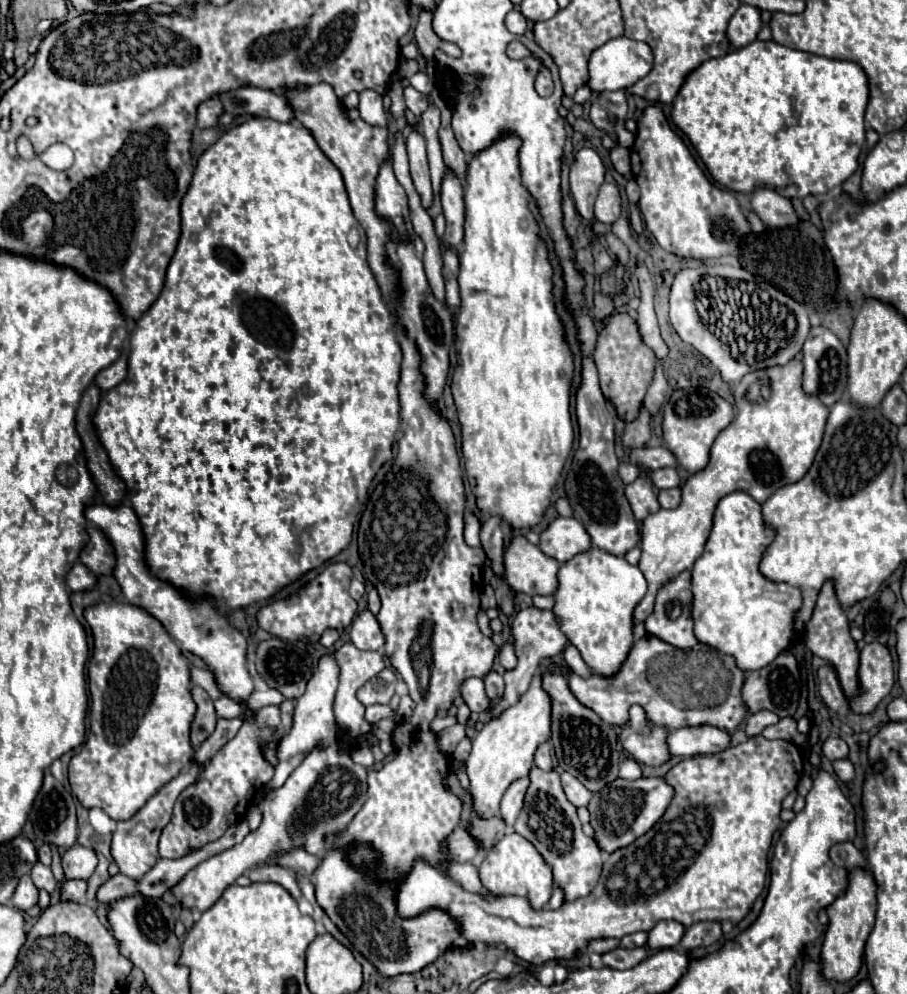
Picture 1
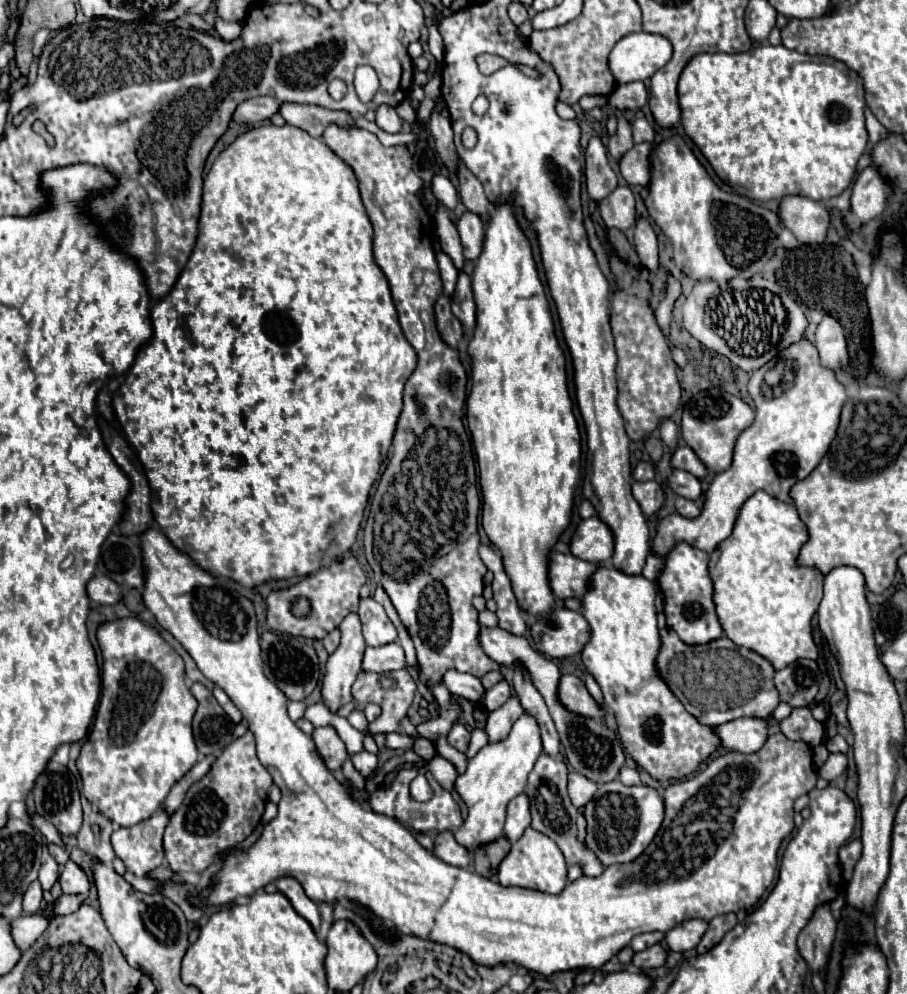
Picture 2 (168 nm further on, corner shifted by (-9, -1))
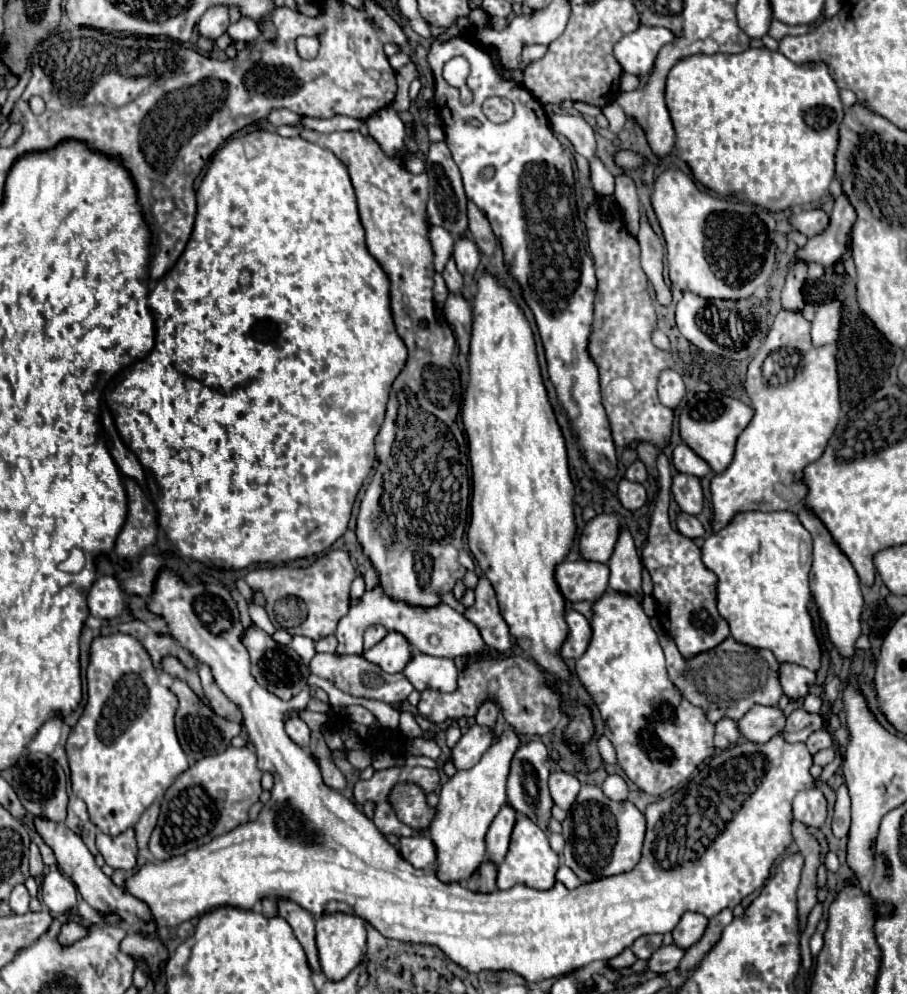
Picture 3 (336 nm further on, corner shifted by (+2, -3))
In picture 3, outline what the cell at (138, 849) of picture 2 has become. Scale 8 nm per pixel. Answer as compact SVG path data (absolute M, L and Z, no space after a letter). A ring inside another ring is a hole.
M133 828L119 836L107 836L103 832L97 834L97 848L105 862L115 870L133 870L137 866L139 848Z

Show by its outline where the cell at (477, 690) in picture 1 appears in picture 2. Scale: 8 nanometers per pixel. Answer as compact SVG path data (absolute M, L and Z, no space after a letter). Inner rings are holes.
M446 670L446 674L442 676L444 686L450 690L450 694L466 698L474 704L480 704L480 700L484 698L484 688L480 684L480 680L472 674L462 674L456 670Z

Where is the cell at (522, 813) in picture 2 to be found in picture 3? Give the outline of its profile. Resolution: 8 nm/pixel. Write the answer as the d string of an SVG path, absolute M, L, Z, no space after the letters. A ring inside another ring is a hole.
M505 804L497 818L491 822L489 830L487 830L487 836L485 836L485 842L487 842L487 852L491 854L489 860L499 864L505 854L507 854L507 846L509 846L509 838L511 838L511 830L515 826L515 810Z

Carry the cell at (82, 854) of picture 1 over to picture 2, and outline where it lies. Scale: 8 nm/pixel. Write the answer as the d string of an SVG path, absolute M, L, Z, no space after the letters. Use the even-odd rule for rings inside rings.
M68 860L64 864L64 870L62 870L58 882L60 882L64 894L88 894L88 890L90 890L88 876L72 860Z

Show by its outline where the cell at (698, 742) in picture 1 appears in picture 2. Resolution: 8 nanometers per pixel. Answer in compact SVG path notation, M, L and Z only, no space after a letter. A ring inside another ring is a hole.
M744 716L716 728L722 746L728 750L740 750L744 754L758 752L768 738L768 720L758 716Z

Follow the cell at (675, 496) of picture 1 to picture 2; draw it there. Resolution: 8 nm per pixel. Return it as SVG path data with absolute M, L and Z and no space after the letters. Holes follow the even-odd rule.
M686 498L676 500L676 510L684 518L698 518L700 516L700 508L692 500L686 500Z

